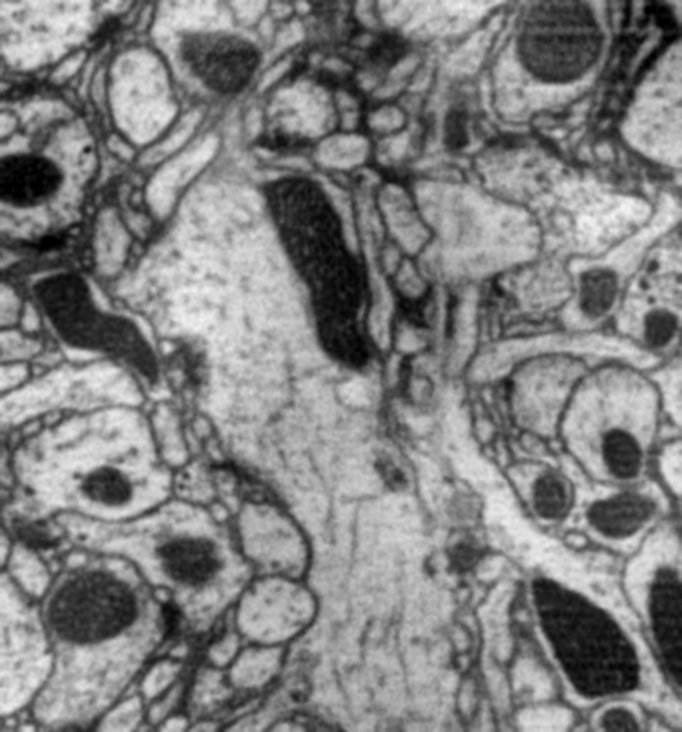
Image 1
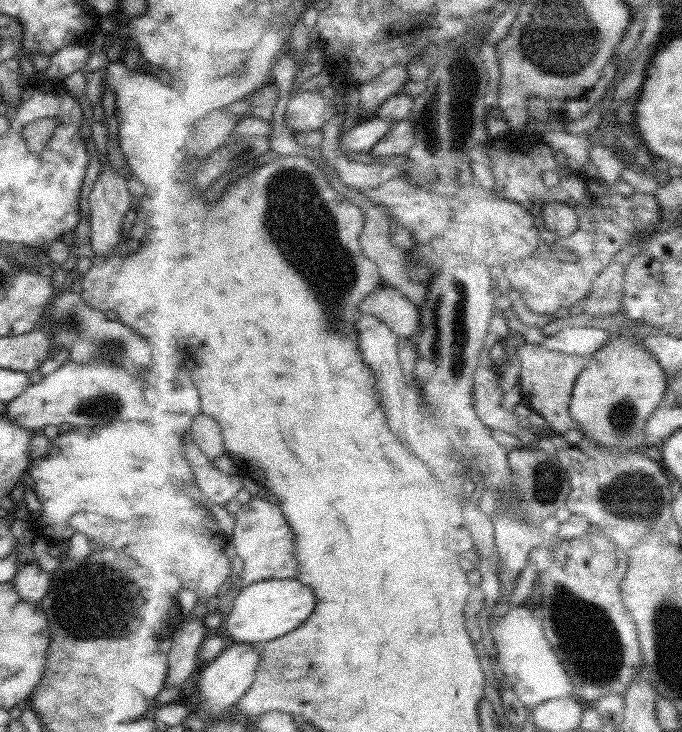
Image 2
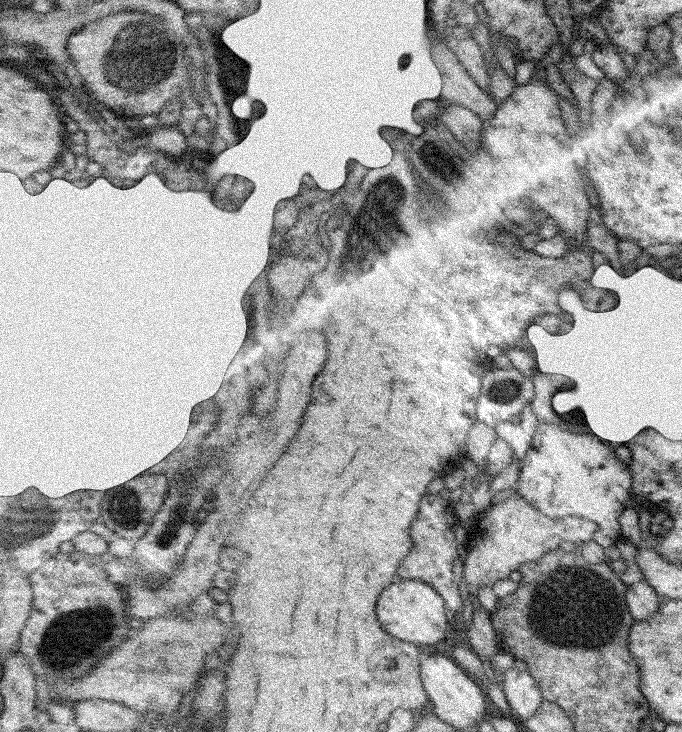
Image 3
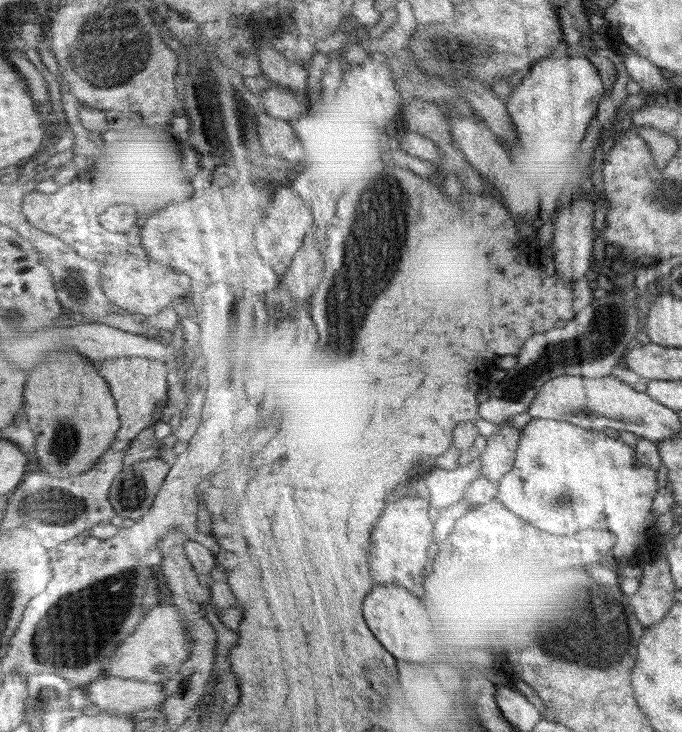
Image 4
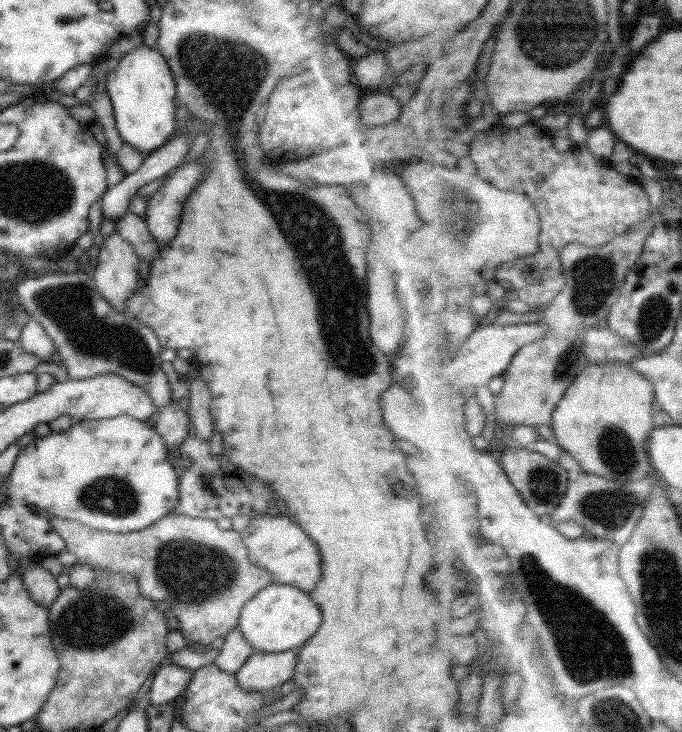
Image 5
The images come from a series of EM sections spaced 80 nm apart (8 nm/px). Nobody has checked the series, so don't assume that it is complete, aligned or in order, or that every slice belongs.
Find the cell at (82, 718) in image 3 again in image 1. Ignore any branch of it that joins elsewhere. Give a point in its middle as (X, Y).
(550, 721)

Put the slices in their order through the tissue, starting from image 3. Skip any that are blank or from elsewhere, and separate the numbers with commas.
3, 2, 4, 1, 5

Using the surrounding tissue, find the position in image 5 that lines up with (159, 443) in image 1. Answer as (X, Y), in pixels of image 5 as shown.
(163, 454)

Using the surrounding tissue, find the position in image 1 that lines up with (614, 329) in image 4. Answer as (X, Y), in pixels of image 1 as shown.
(59, 308)

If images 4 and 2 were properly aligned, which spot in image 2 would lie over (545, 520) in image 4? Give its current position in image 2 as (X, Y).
(133, 514)

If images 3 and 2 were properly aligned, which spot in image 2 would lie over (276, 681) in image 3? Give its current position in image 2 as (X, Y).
(434, 662)

